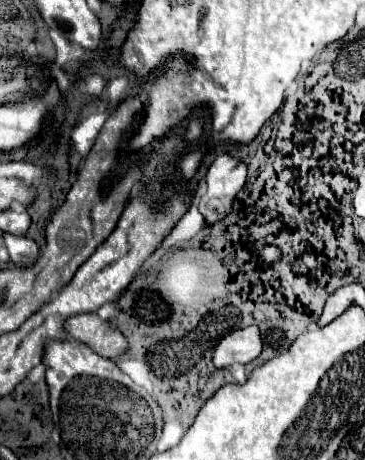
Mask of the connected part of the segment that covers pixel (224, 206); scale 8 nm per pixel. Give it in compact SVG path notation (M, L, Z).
M223 151L207 173L207 191L199 201L199 211L207 223L221 221L229 211L233 197L243 189L247 179L247 163Z

